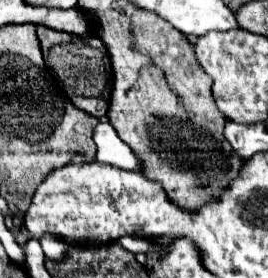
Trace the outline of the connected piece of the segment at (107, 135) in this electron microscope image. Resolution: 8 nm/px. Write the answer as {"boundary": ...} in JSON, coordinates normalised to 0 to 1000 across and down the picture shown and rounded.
{"boundary":[[[399,435],[369,442],[347,471],[347,500],[362,522],[354,579],[407,586],[407,594],[429,594],[466,615],[519,615],[526,608],[526,579],[504,565],[504,550],[481,536],[481,522],[466,522],[437,493],[414,442],[399,442]]]}

